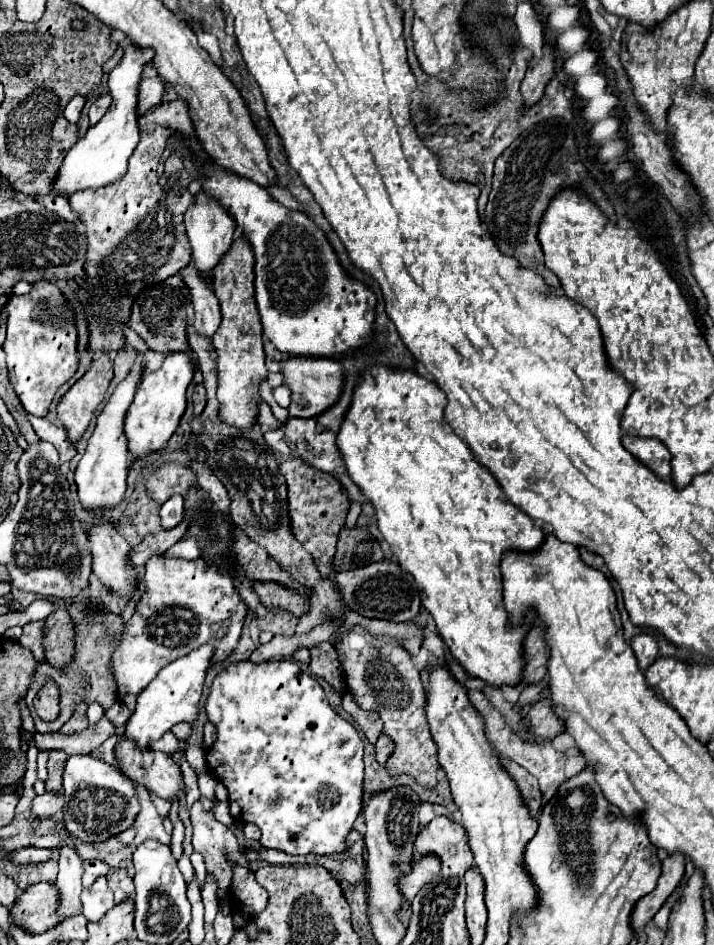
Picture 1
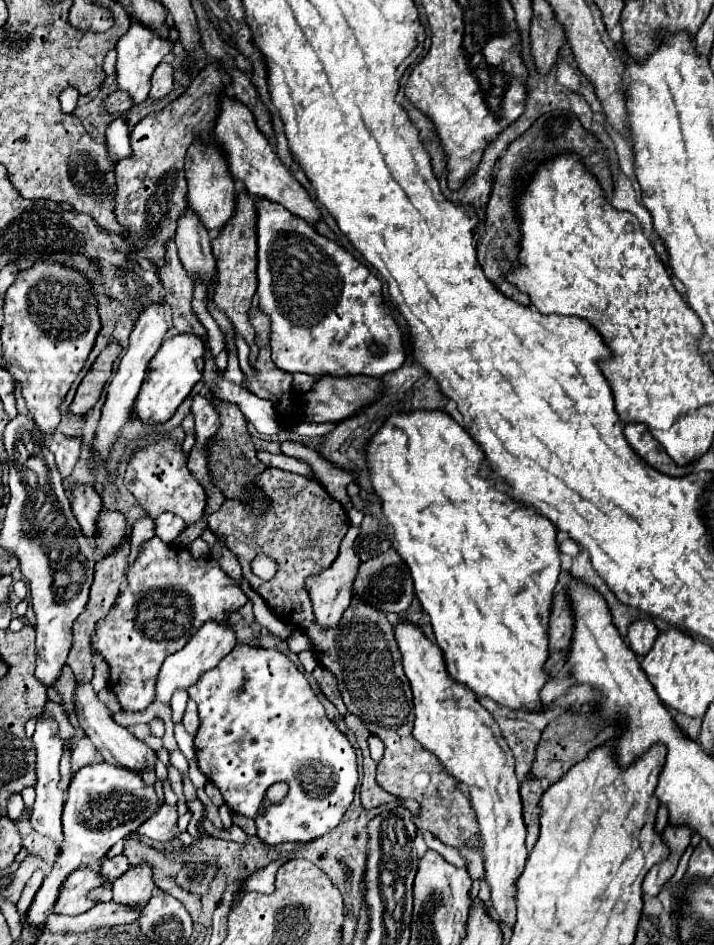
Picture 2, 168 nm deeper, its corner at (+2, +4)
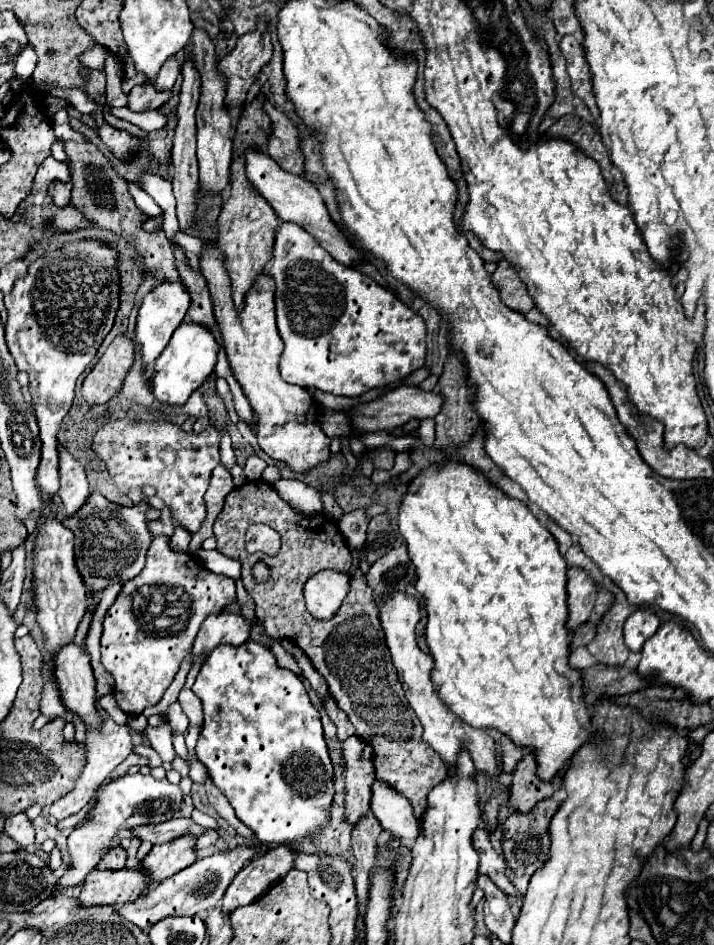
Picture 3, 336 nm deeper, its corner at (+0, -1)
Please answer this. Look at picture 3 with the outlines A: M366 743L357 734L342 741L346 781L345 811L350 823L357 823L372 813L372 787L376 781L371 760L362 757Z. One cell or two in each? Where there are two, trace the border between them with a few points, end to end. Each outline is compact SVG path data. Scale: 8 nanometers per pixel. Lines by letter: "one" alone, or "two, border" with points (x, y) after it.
A: one

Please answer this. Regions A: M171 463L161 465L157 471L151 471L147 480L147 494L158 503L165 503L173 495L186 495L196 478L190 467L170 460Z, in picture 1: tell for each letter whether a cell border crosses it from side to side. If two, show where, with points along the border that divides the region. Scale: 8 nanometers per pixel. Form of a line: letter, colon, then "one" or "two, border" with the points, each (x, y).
A: one

